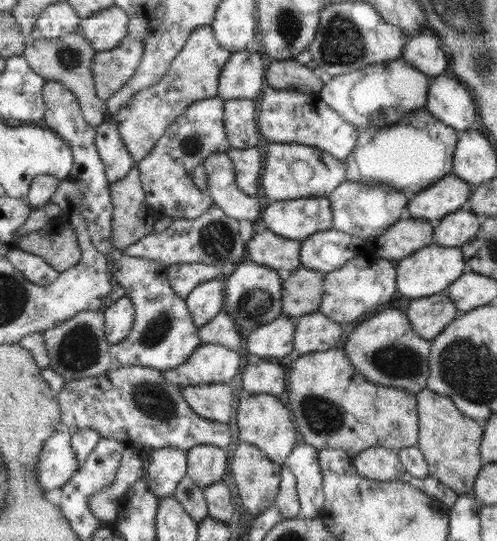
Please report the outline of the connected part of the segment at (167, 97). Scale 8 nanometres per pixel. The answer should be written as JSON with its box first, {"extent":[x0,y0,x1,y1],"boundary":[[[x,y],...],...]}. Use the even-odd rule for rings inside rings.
{"extent":[108,26,232,165],"boundary":[[[211,26],[195,28],[183,49],[171,61],[164,77],[158,83],[133,94],[129,104],[108,116],[108,120],[117,127],[123,143],[137,165],[149,155],[167,127],[175,118],[183,115],[191,103],[218,96],[219,74],[231,54],[232,52],[219,45]]]}

